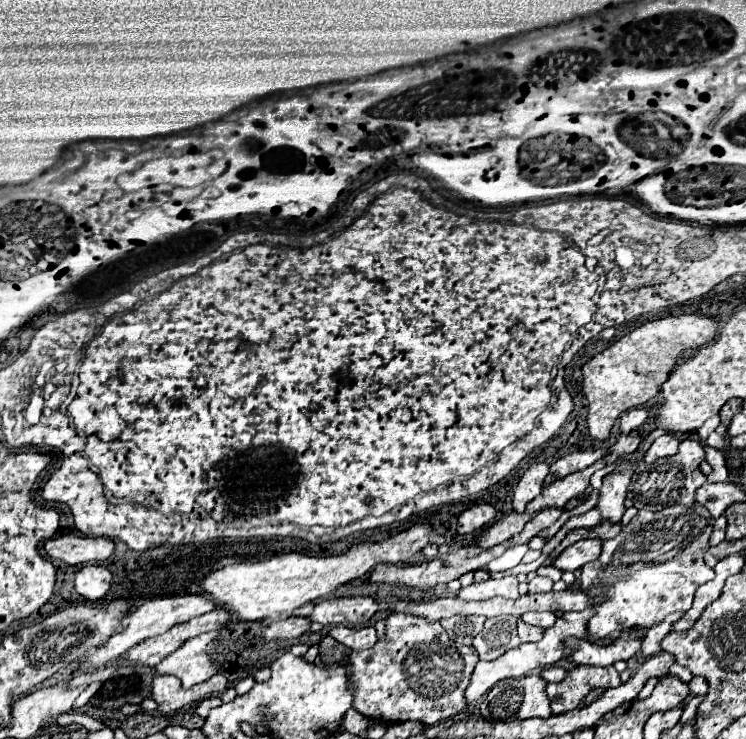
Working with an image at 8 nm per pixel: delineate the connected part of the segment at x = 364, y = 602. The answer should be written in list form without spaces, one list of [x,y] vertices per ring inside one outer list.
[[[340,597],[326,599],[314,605],[314,613],[308,617],[320,625],[362,625],[374,613],[378,605],[372,597]]]

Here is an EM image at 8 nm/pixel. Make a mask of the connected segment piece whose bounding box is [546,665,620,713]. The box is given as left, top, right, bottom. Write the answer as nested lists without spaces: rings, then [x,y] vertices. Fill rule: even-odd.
[[[614,665],[608,667],[574,667],[568,671],[566,679],[560,683],[548,683],[546,695],[550,699],[552,713],[564,713],[576,709],[580,701],[588,695],[588,691],[600,687],[618,687],[620,673]]]

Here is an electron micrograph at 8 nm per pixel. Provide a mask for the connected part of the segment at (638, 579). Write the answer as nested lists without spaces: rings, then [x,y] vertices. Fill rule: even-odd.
[[[698,503],[694,507],[674,505],[656,513],[642,509],[614,539],[604,541],[600,557],[586,563],[580,577],[580,591],[588,597],[608,595],[604,603],[592,605],[594,617],[588,621],[588,635],[608,637],[614,631],[650,629],[670,613],[686,613],[696,589],[714,577],[704,563],[712,523],[708,509]]]

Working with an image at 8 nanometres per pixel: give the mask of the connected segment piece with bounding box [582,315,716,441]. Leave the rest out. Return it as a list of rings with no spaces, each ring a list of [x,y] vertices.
[[[678,315],[644,323],[620,341],[612,343],[606,351],[592,357],[584,367],[582,391],[588,399],[588,431],[592,439],[606,441],[614,421],[628,409],[644,405],[652,399],[684,349],[700,347],[714,337],[716,321],[708,315]]]

